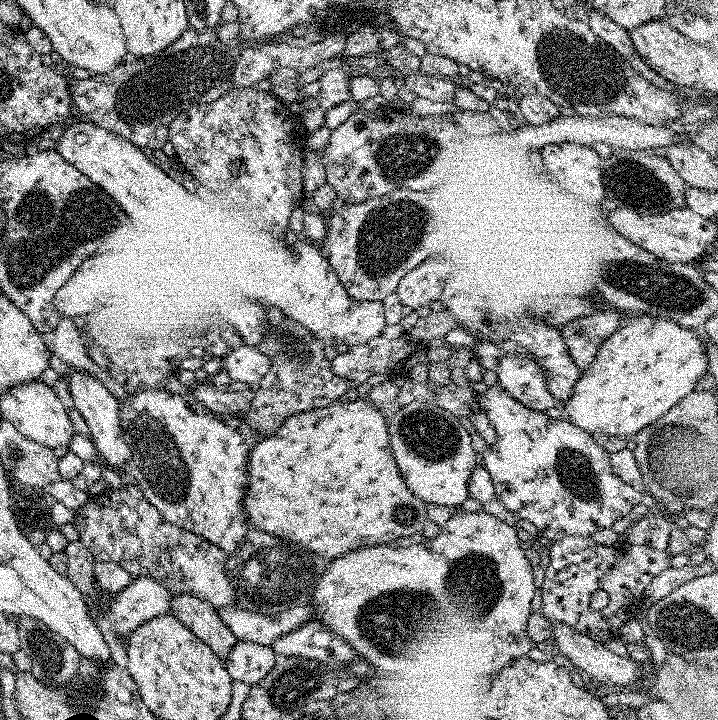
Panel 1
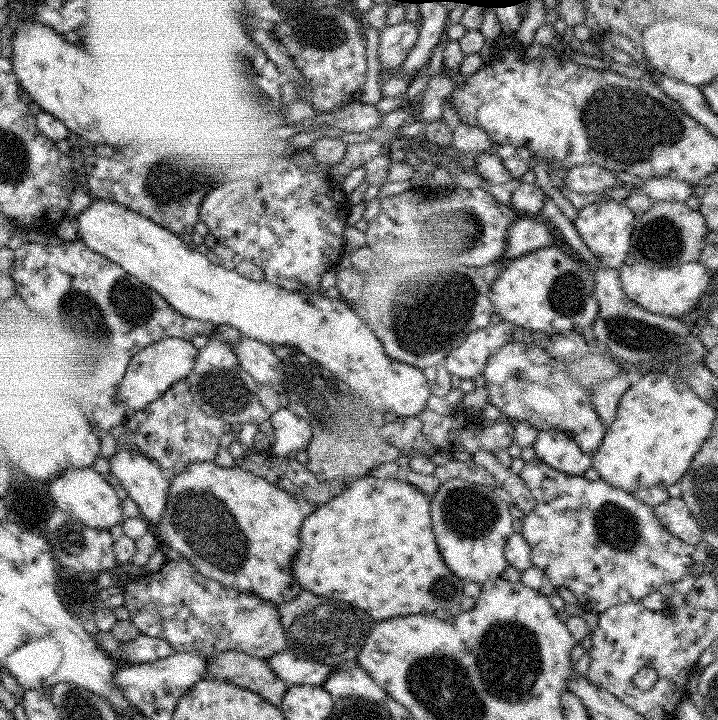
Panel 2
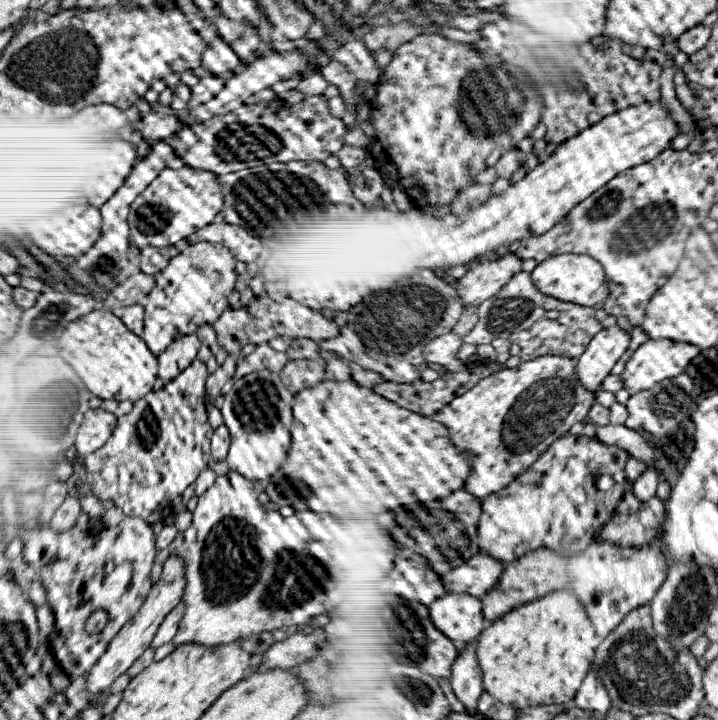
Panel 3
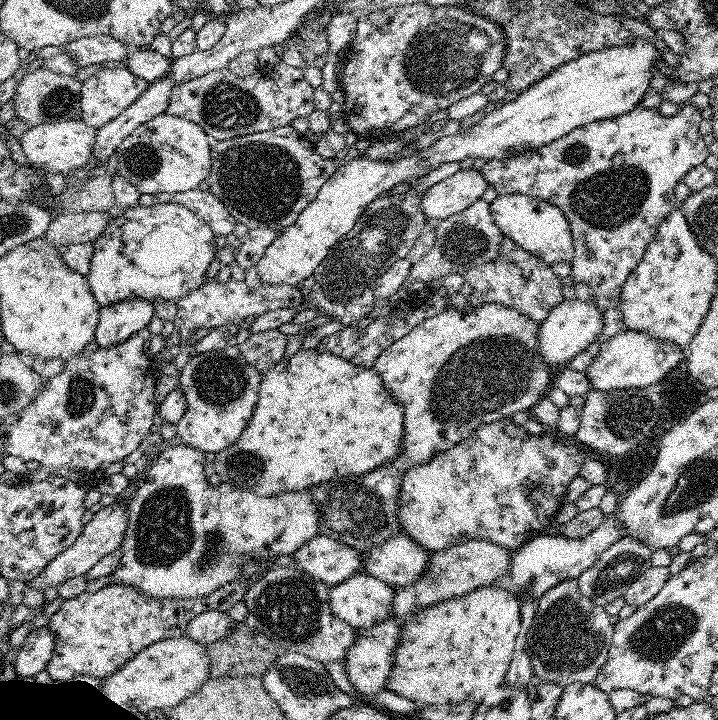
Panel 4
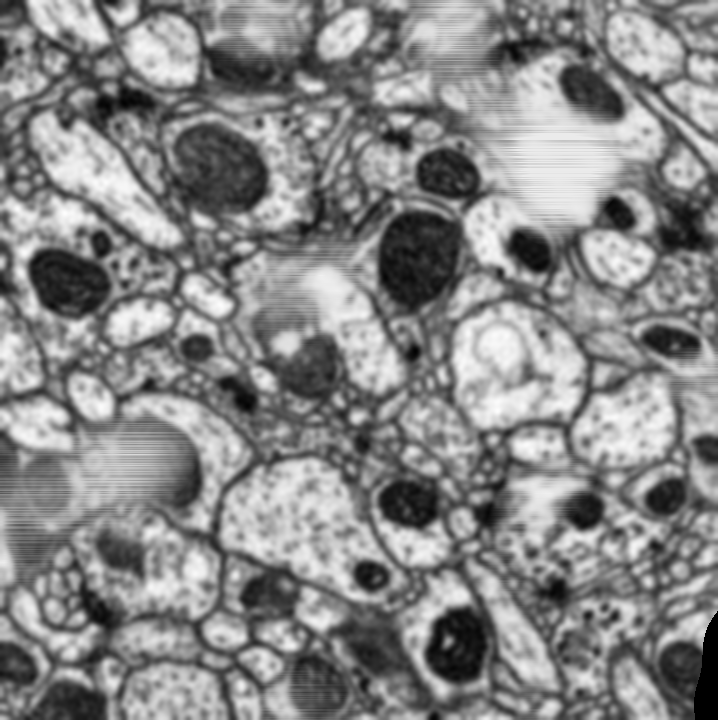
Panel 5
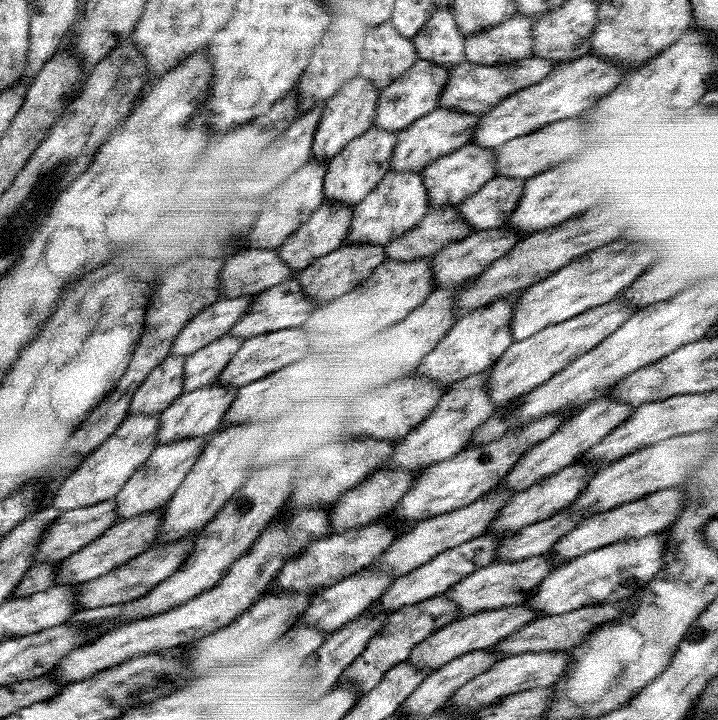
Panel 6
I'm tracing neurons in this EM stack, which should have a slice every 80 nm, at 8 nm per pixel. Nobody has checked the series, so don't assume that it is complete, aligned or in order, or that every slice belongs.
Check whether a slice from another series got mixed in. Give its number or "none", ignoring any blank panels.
6

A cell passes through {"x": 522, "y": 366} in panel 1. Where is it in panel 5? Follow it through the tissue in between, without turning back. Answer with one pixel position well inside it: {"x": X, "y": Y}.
{"x": 540, "y": 448}

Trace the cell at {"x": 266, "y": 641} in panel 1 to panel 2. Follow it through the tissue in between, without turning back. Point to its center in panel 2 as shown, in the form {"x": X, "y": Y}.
{"x": 292, "y": 672}

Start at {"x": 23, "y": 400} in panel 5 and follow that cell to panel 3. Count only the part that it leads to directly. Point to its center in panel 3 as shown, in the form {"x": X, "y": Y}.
{"x": 659, "y": 359}

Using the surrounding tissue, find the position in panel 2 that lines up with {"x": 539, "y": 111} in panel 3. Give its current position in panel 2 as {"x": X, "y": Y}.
{"x": 197, "y": 209}

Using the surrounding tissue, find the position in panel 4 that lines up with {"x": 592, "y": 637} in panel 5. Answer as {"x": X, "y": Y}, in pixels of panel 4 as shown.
{"x": 42, "y": 525}

